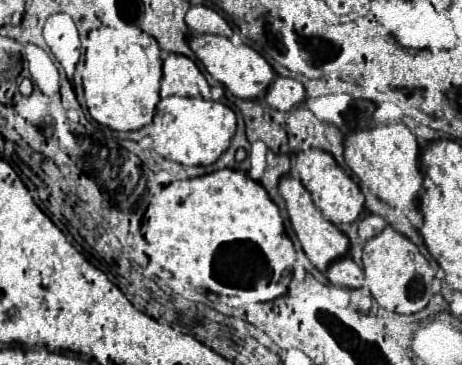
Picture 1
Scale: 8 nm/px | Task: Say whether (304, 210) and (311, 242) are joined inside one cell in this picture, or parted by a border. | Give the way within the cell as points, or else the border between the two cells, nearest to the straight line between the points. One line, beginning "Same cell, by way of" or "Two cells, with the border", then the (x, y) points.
Same cell, by way of (317, 227)

